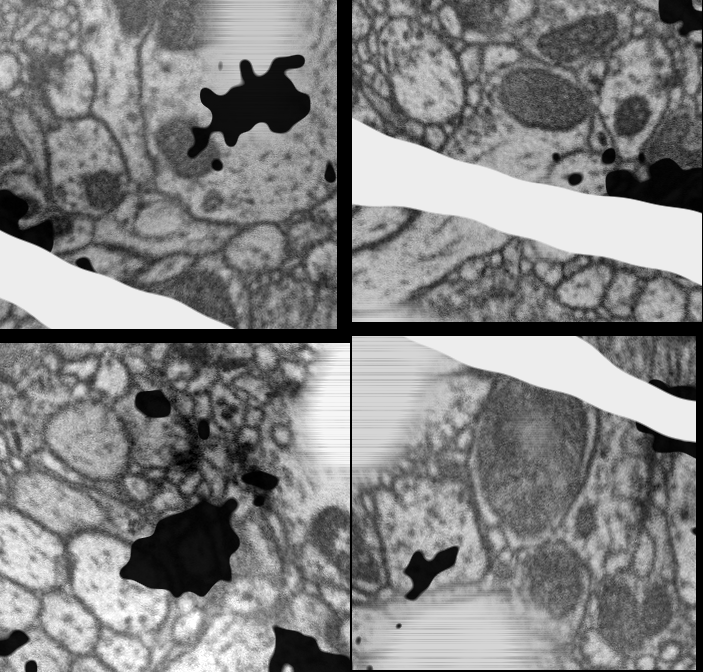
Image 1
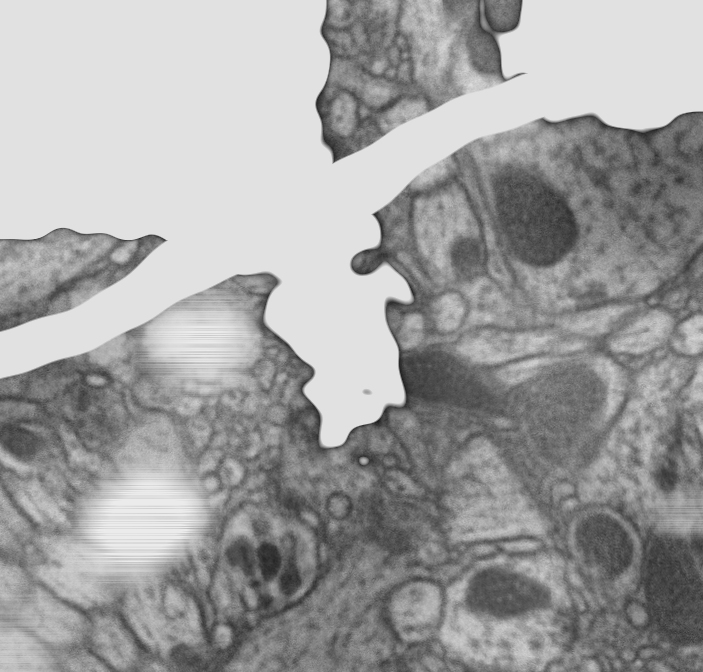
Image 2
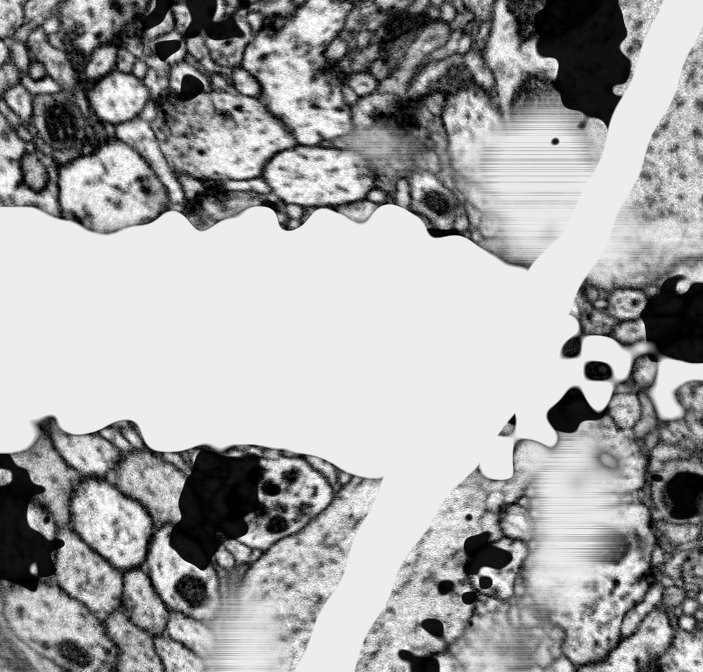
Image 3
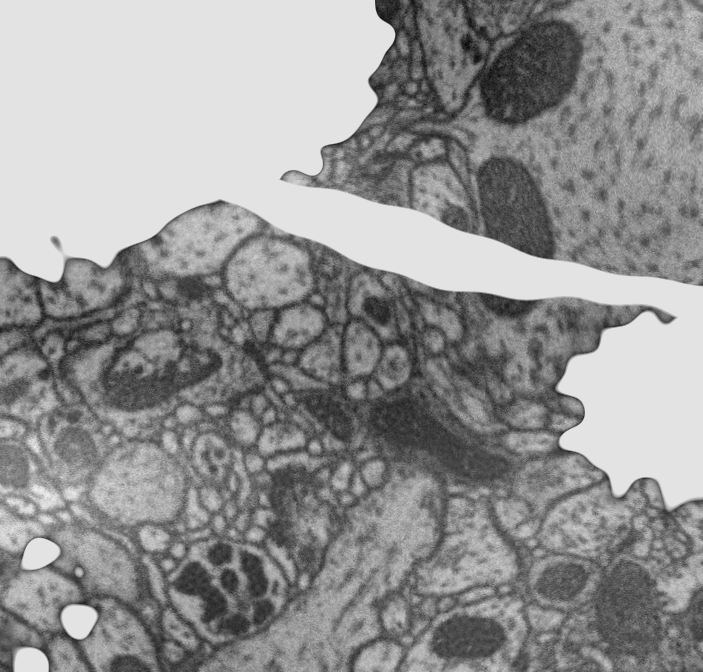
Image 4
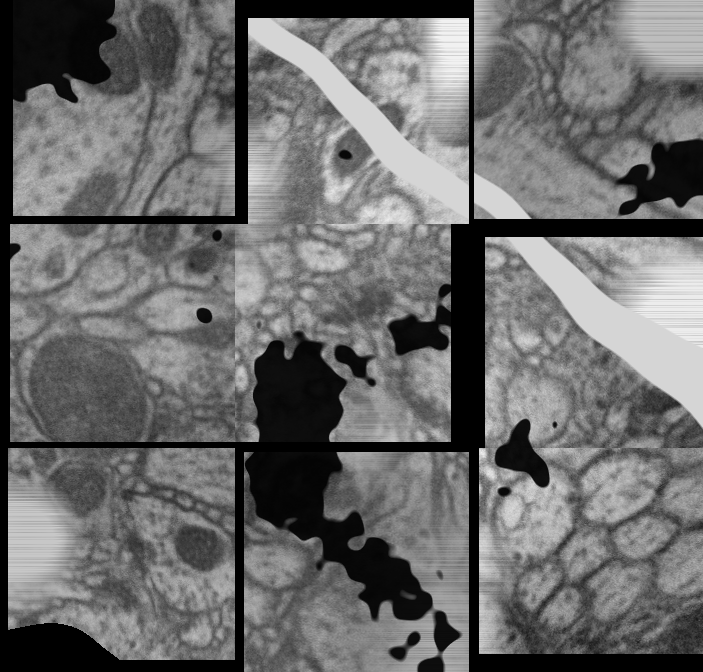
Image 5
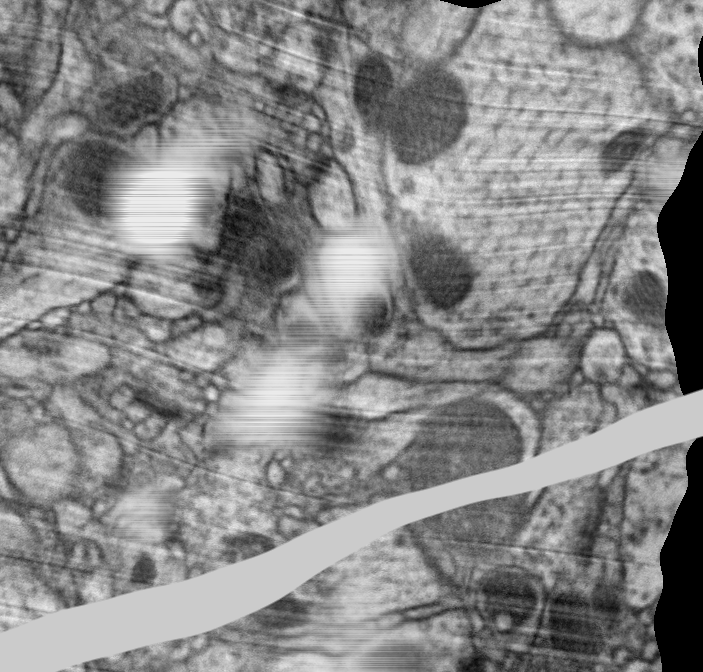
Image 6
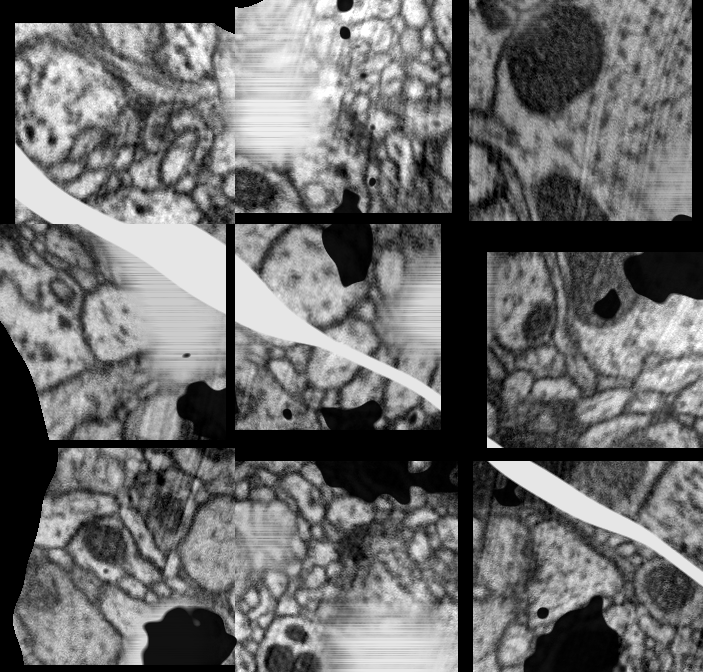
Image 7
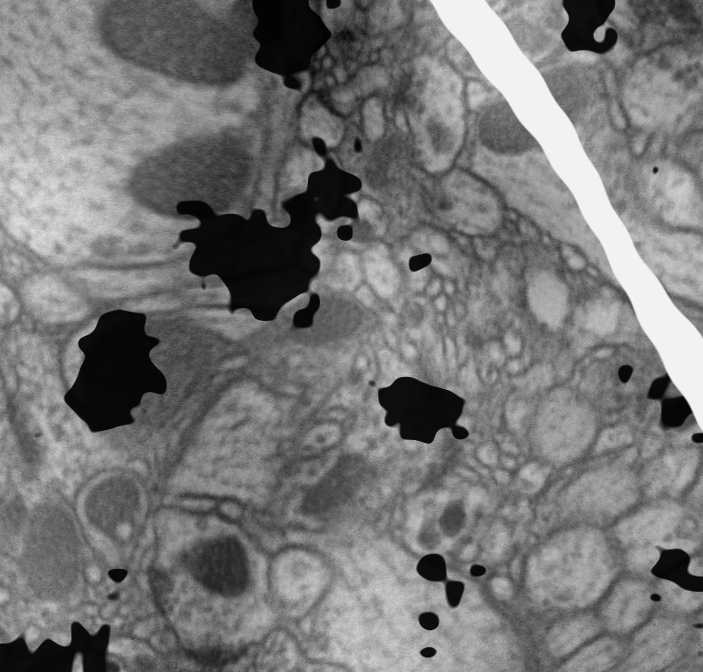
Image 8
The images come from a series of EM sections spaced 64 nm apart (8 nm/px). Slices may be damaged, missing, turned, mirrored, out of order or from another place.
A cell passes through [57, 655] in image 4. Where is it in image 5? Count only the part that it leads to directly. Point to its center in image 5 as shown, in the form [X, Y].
[590, 547]

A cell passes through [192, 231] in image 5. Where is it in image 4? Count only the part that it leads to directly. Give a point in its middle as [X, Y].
[442, 206]

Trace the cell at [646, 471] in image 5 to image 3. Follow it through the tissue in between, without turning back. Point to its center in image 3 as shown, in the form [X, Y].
[123, 532]

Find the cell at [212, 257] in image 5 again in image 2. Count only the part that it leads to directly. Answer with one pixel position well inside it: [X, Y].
[449, 310]

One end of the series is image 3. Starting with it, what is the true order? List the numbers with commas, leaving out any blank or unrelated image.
3, 4, 7, 2, 8, 6, 1, 5

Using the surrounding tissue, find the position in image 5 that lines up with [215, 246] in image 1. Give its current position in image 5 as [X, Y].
[48, 316]

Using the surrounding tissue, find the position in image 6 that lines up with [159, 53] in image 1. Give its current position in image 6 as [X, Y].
[401, 169]

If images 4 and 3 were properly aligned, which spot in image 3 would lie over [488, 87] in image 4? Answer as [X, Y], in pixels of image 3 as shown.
[515, 4]

